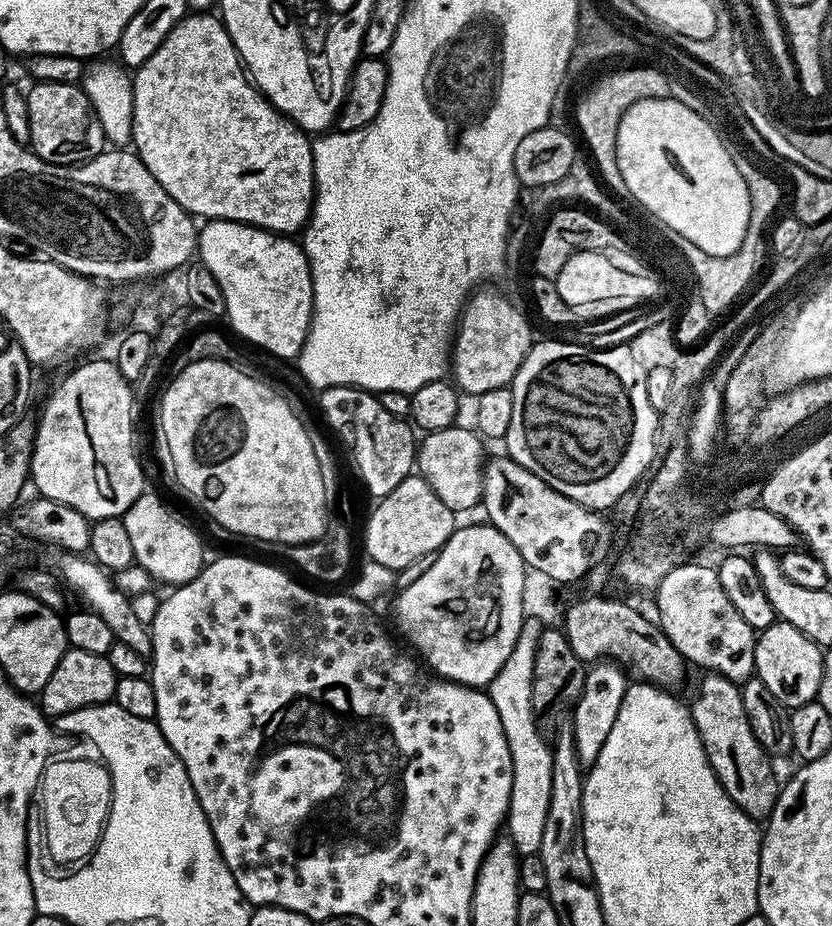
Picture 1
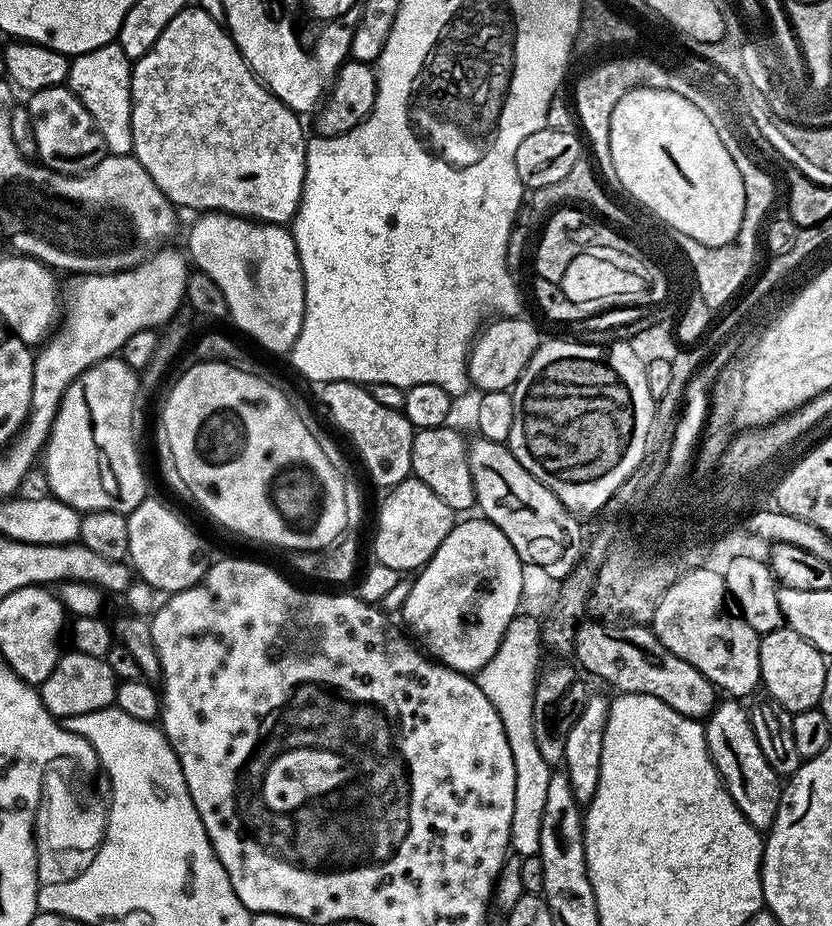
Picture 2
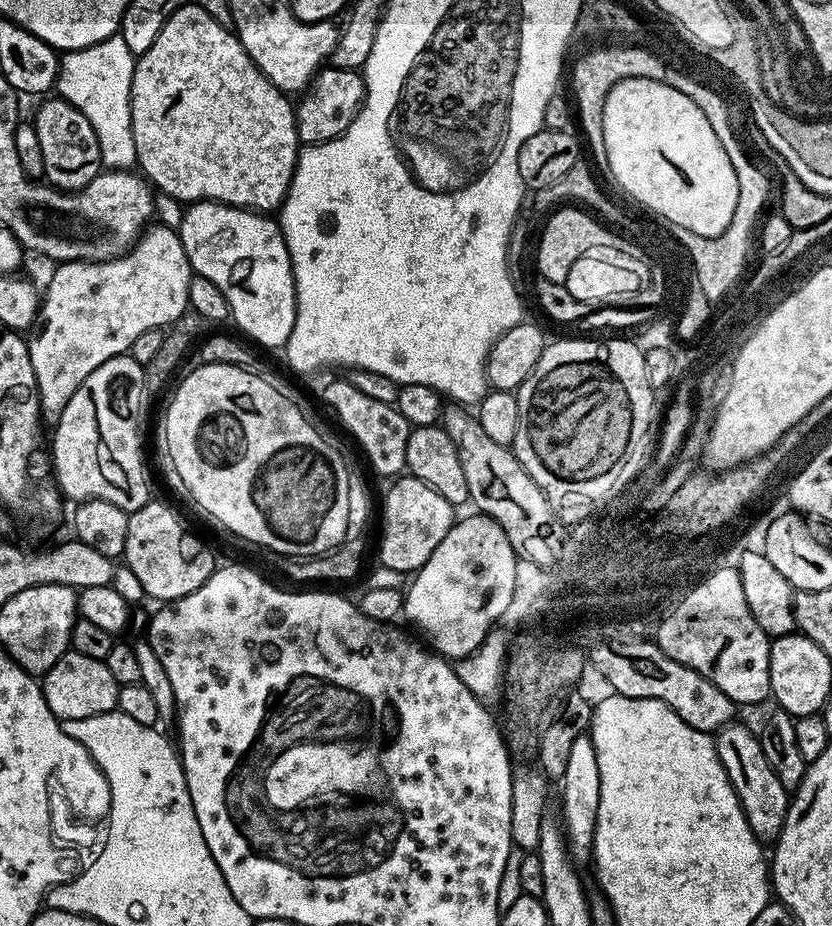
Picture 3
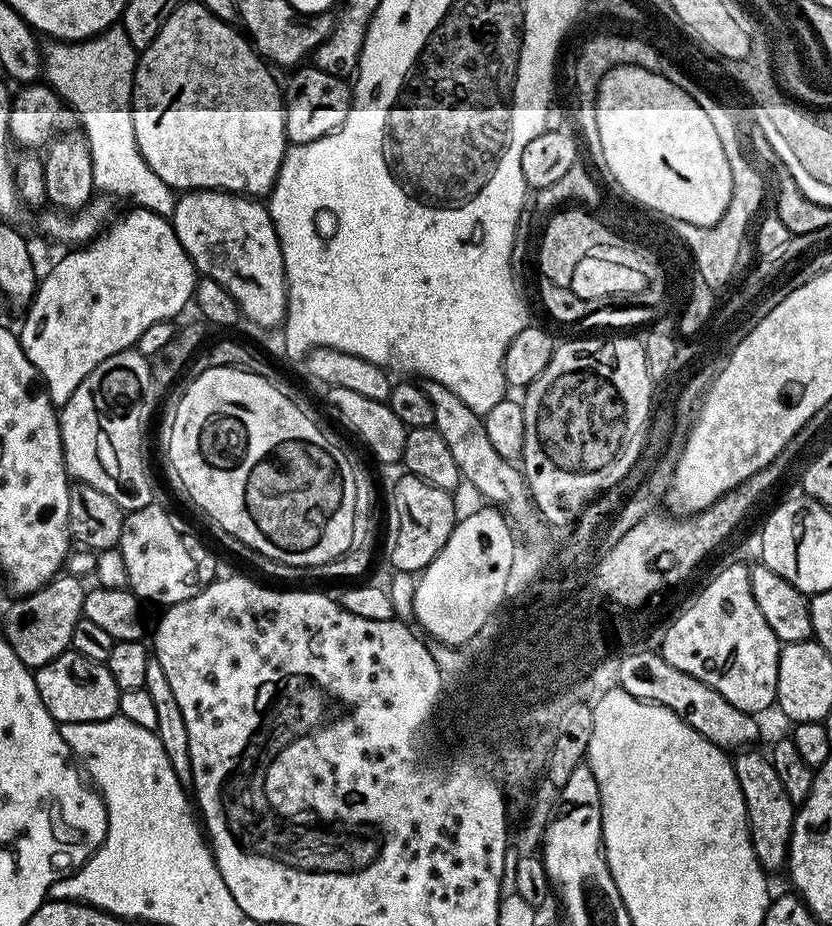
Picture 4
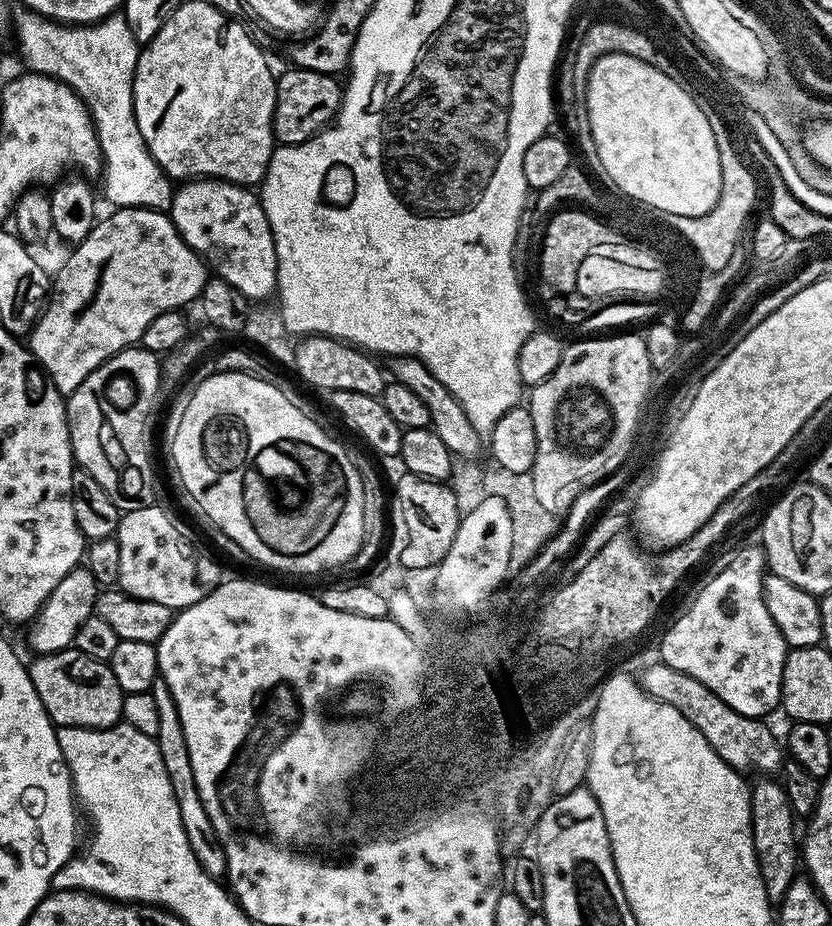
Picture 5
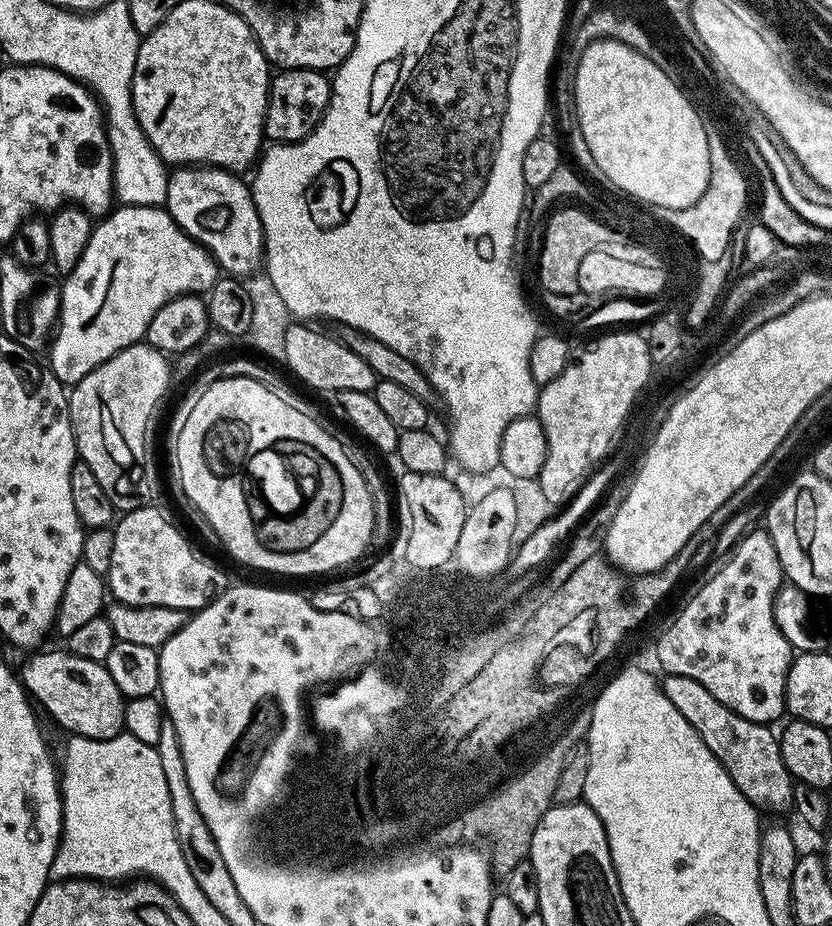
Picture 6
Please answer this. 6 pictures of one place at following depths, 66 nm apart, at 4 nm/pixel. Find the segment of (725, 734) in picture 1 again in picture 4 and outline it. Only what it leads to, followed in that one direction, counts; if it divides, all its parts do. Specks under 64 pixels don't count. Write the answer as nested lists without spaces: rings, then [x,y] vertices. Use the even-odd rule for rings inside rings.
[[[740,750],[735,753],[736,777],[742,790],[742,798],[746,802],[748,815],[748,833],[754,846],[754,854],[758,858],[765,873],[773,874],[785,867],[788,862],[788,840],[792,836],[792,823],[796,817],[797,805],[787,796],[786,789],[778,779],[778,770],[768,761],[763,751]]]

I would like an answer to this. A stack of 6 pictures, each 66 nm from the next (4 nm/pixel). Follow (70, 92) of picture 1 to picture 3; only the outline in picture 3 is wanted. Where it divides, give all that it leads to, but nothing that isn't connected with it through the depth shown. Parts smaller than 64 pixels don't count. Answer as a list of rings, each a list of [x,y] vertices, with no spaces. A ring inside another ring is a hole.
[[[52,98],[39,101],[40,109],[34,117],[38,143],[42,146],[42,161],[45,162],[43,179],[61,192],[78,192],[102,170],[98,134],[82,110],[59,98],[48,99]]]

